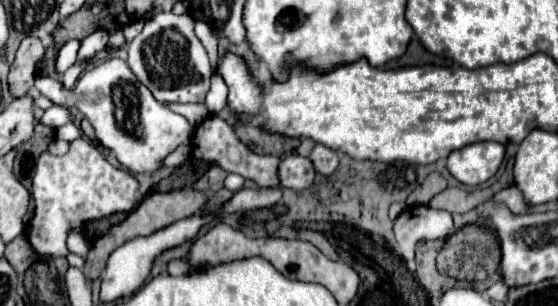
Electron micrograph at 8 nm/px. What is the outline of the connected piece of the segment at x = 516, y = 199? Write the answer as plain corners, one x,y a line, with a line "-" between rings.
506,187
506,189
498,191
498,193
492,197
492,201
498,203
498,205
506,205
514,215
524,213
524,211
528,209
528,205
526,205
524,199
522,199
522,193
520,193
516,187

